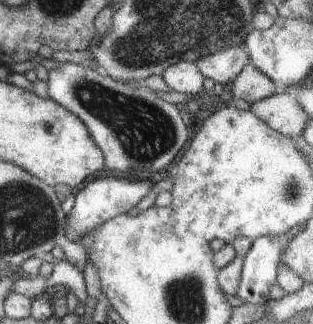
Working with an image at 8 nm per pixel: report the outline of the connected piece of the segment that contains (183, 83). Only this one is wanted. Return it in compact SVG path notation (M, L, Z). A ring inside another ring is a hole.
M178 62L164 70L161 76L169 90L174 89L191 97L202 91L204 85L202 74L196 62Z

